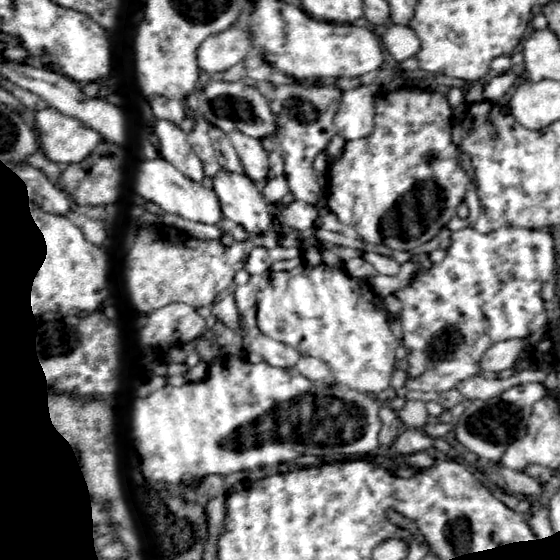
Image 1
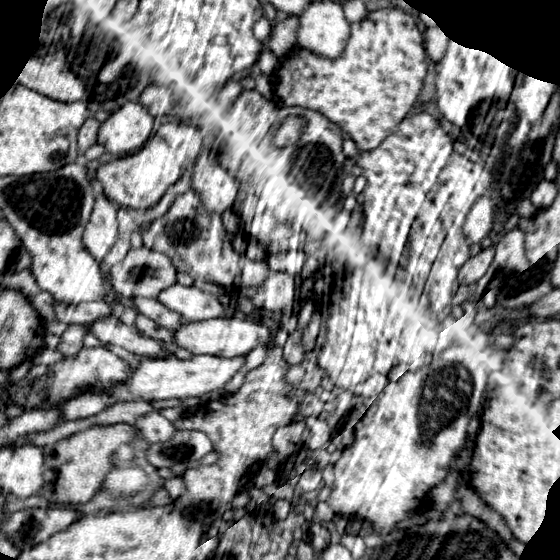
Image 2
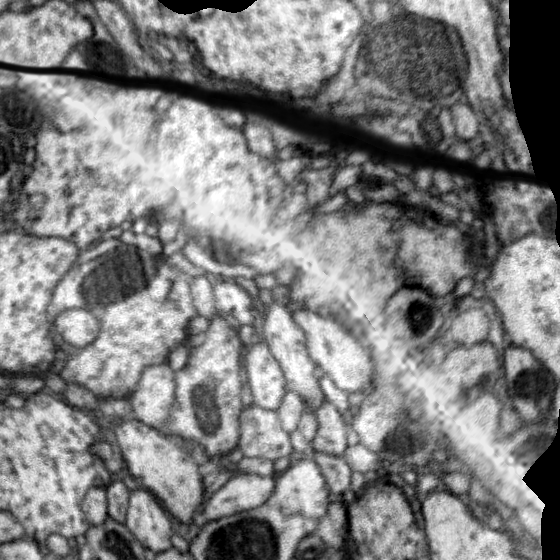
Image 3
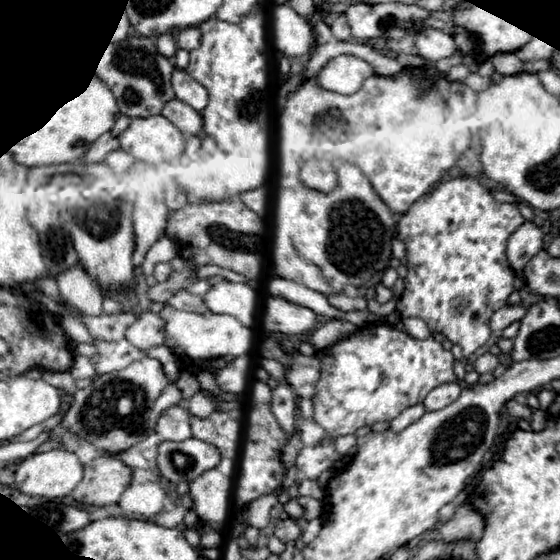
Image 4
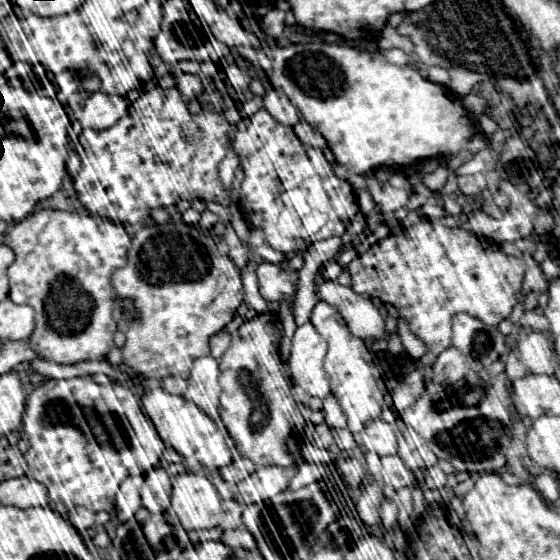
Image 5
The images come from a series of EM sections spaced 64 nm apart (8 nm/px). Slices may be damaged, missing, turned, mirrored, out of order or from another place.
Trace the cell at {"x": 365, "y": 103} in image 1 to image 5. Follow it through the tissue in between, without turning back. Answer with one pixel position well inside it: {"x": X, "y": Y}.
{"x": 203, "y": 388}

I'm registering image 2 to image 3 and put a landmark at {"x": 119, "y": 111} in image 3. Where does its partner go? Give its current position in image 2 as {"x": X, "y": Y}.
{"x": 440, "y": 264}

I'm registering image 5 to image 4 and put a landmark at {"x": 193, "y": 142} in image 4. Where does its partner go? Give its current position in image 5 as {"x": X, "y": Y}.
{"x": 174, "y": 464}

